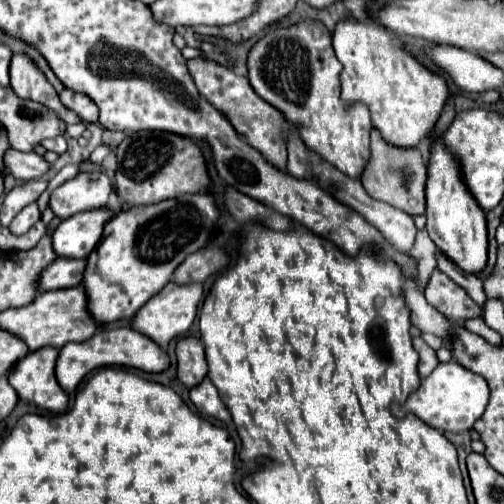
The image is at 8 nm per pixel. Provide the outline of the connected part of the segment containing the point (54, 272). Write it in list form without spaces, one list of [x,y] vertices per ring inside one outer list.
[[[56,258],[40,278],[40,290],[60,290],[82,284],[86,260],[76,258]]]

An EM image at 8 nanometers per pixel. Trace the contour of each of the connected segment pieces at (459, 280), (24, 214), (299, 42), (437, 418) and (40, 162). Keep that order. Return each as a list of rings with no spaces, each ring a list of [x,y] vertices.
[[[436,252],[436,258],[438,258],[438,268],[446,274],[446,276],[450,276],[456,284],[460,284],[466,292],[468,292],[468,296],[480,306],[480,308],[484,308],[484,304],[486,304],[486,294],[484,294],[484,288],[482,288],[482,280],[478,278],[478,276],[474,276],[474,274],[466,274],[466,272],[462,272],[456,264],[452,264],[448,258],[444,258],[440,252]]]
[[[32,202],[32,204],[28,204],[24,210],[20,210],[20,212],[16,214],[16,218],[10,222],[10,230],[12,230],[14,234],[24,234],[24,232],[28,232],[28,230],[32,228],[32,224],[36,224],[38,220],[40,220],[38,204]]]
[[[304,20],[292,28],[276,28],[256,42],[248,56],[248,80],[268,104],[280,108],[290,124],[300,124],[298,132],[304,144],[322,160],[344,172],[348,178],[360,178],[370,160],[370,112],[364,104],[344,108],[340,102],[340,62],[332,50],[332,38],[324,24]]]
[[[456,362],[438,364],[426,378],[422,378],[418,390],[412,392],[406,400],[406,410],[418,416],[422,422],[430,424],[440,432],[466,432],[474,426],[474,422],[484,414],[488,404],[488,384],[482,376],[462,368]]]
[[[8,148],[4,152],[4,166],[10,172],[10,176],[26,182],[26,180],[40,178],[48,170],[50,164],[34,152],[18,152]]]

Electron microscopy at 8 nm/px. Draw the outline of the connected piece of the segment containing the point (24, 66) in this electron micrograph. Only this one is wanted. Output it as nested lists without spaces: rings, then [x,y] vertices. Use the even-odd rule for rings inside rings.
[[[24,54],[12,56],[10,86],[16,92],[16,96],[20,96],[22,100],[32,100],[32,102],[44,104],[46,108],[52,108],[60,116],[60,120],[64,120],[66,124],[78,124],[80,122],[80,118],[72,110],[68,110],[60,104],[56,90],[48,84],[48,80],[34,66],[34,62]]]

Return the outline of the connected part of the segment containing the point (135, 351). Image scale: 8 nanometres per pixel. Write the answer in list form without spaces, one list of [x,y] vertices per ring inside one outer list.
[[[124,326],[124,328],[98,332],[86,342],[66,344],[60,350],[60,356],[56,362],[56,378],[58,378],[58,384],[66,392],[72,392],[72,390],[76,390],[76,386],[82,382],[82,378],[86,374],[90,374],[92,370],[98,370],[98,368],[106,368],[106,366],[126,366],[126,368],[136,368],[142,372],[158,374],[170,366],[170,358],[164,350],[160,350],[160,346],[154,340],[136,332],[130,326]]]

